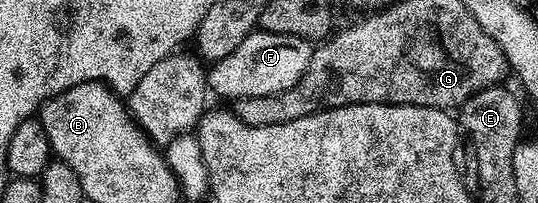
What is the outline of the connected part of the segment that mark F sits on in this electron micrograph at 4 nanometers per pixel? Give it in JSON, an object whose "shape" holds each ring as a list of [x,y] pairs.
{"shape":[[[254,30],[249,33],[227,58],[216,61],[207,72],[207,88],[210,93],[222,96],[226,102],[239,98],[259,98],[263,94],[279,94],[283,90],[291,90],[299,78],[303,78],[303,70],[311,62],[314,45],[303,38],[295,38],[291,34],[275,34]]]}

